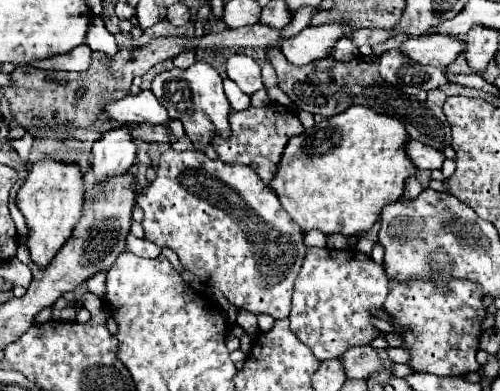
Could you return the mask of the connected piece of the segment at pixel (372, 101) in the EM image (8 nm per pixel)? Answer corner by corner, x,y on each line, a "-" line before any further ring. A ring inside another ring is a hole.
268,49
266,57
272,61
276,69
278,87
292,99
292,103
296,103
298,109
304,109
320,117
334,117
352,105
364,105
376,113
394,117
400,123
404,123
408,135
414,141
432,145
438,151
444,151
450,145
450,125
442,113
442,107
434,105
432,101
420,101
418,97
402,95
398,89
384,83
378,73
376,55
354,57
352,61
346,61
346,63
326,57
326,59
308,63
304,67
288,63
280,49

